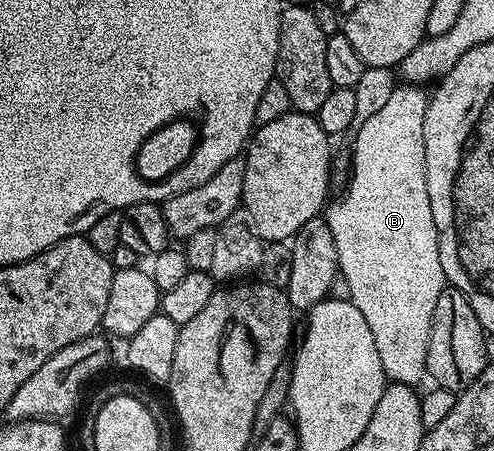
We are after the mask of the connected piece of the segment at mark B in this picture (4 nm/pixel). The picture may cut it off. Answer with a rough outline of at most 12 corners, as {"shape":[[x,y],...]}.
{"shape":[[428,95],[357,124],[325,208],[387,380],[427,378],[448,285],[428,201]]}

